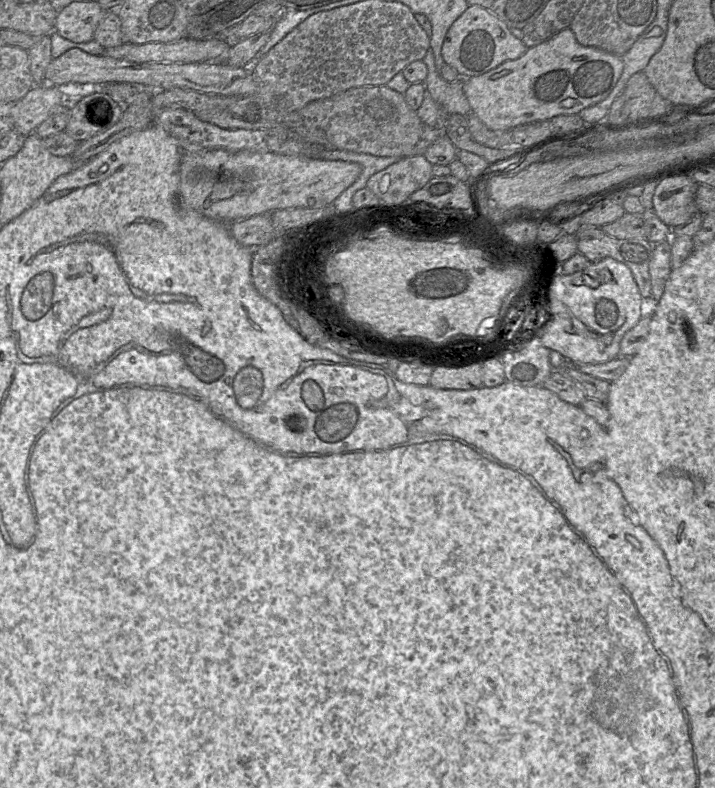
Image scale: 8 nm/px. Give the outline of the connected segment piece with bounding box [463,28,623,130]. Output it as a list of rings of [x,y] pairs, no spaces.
[[[565,28],[552,37],[547,39],[546,41],[540,43],[537,46],[528,48],[525,53],[515,60],[509,60],[503,62],[497,67],[481,74],[478,76],[473,76],[470,78],[464,79],[464,94],[469,102],[471,111],[491,130],[507,130],[511,129],[523,124],[527,124],[530,122],[541,121],[541,120],[550,120],[551,118],[558,115],[566,115],[566,114],[578,114],[581,110],[595,105],[598,102],[605,99],[612,88],[615,86],[617,80],[619,79],[623,70],[623,61],[621,56],[615,55],[606,51],[603,51],[598,48],[583,46],[578,43],[576,40],[574,33],[570,28]]]

